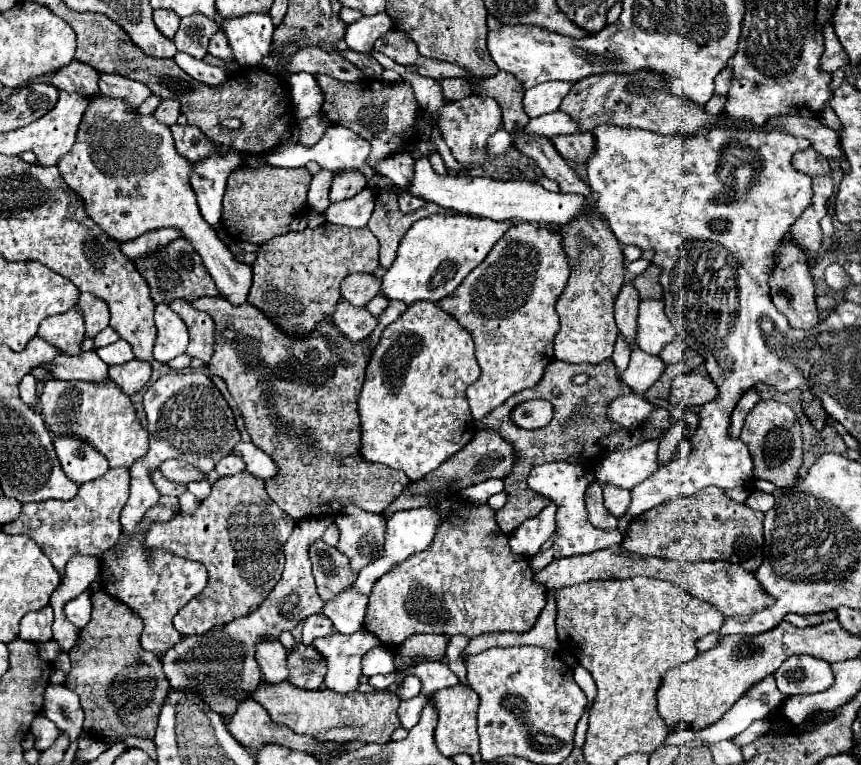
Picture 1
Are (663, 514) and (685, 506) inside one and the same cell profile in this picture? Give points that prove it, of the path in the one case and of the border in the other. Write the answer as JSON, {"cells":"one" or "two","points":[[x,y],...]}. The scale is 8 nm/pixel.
{"cells":"one","points":[[676,514]]}

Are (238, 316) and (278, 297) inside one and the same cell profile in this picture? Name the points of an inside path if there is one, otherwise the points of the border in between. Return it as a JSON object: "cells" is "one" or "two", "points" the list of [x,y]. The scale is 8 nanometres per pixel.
{"cells":"two","points":[[247,302],[251,303],[254,307],[258,307],[261,312],[264,312],[288,335],[309,335],[315,330],[316,325],[322,319],[332,318]]}

